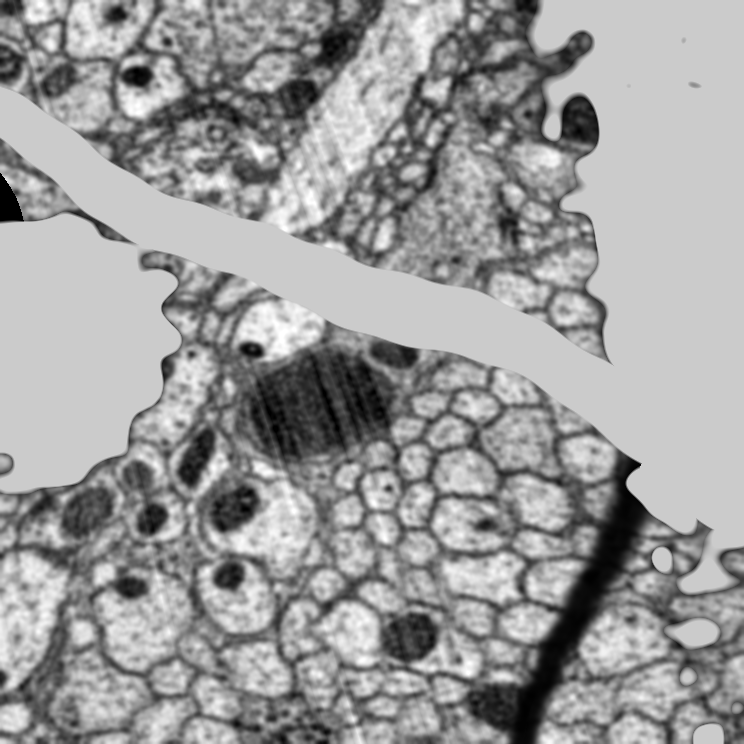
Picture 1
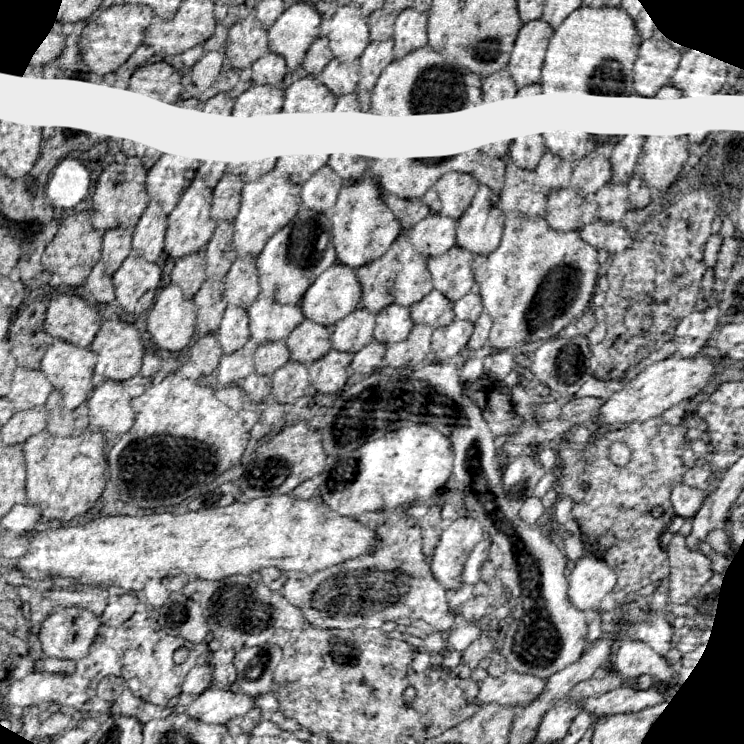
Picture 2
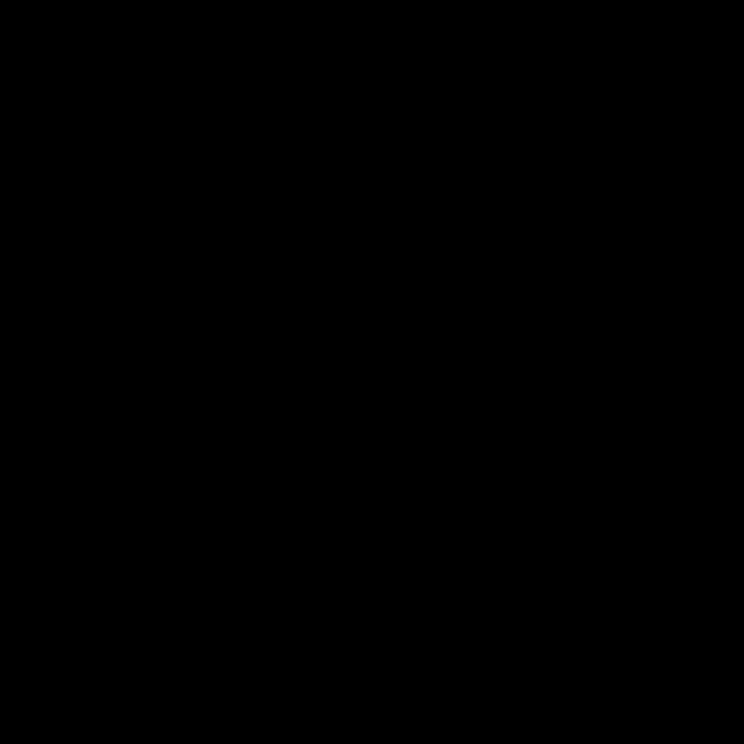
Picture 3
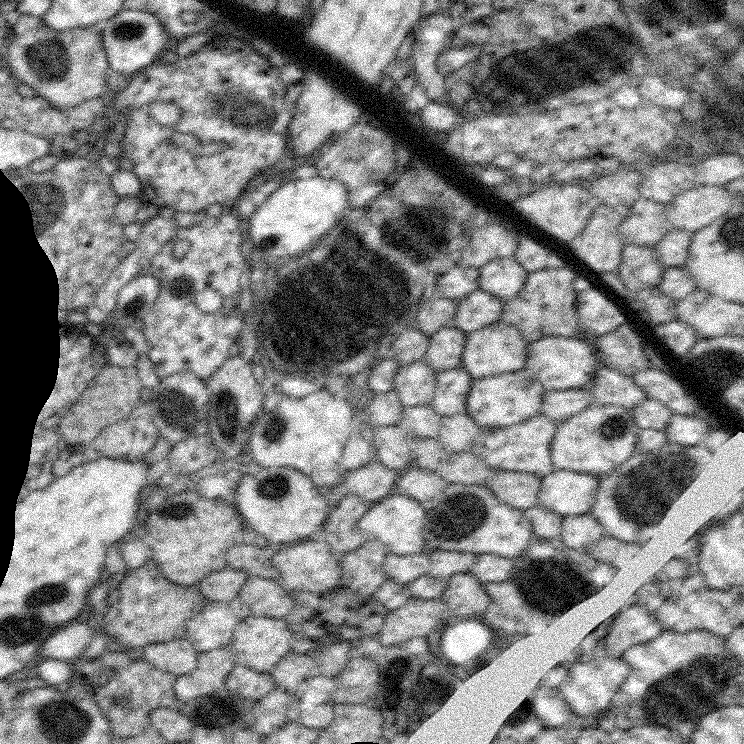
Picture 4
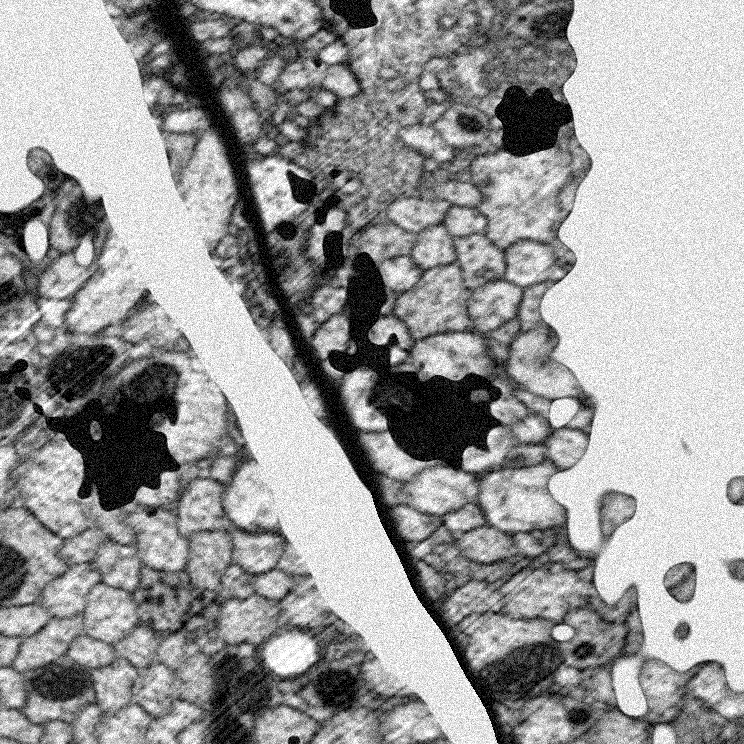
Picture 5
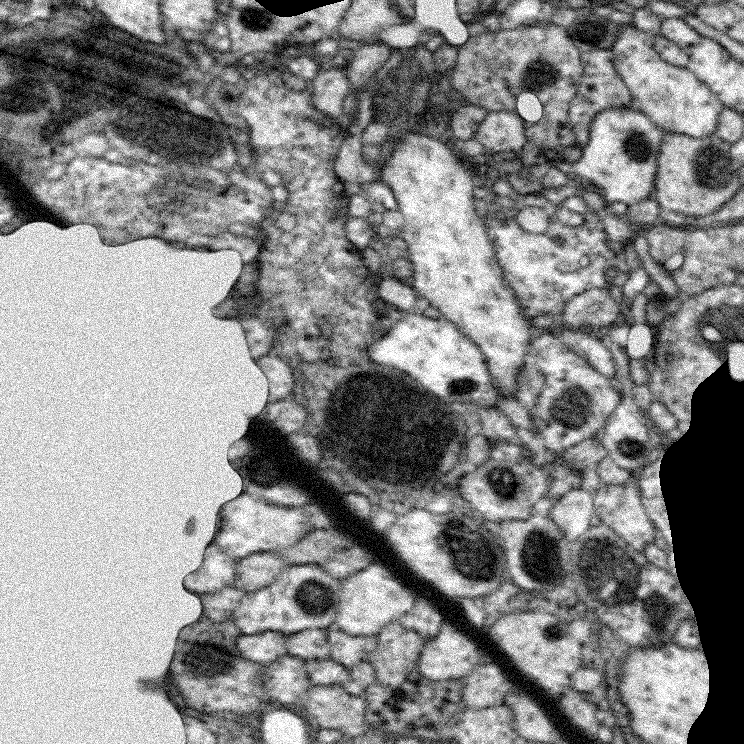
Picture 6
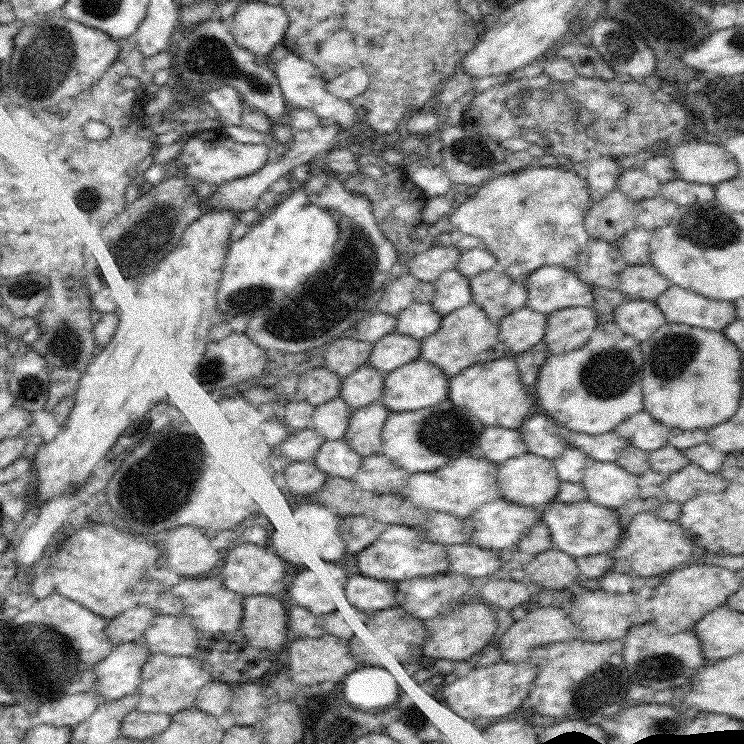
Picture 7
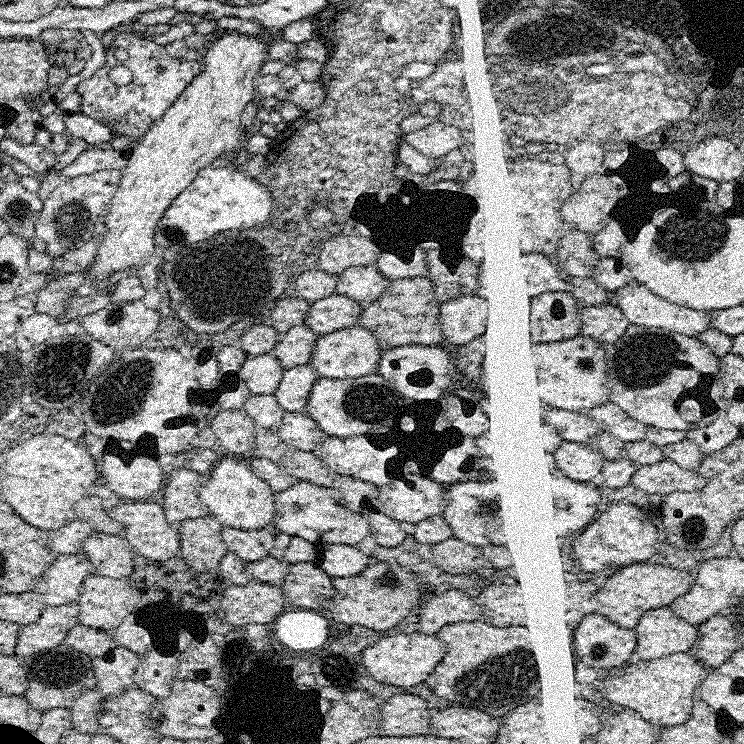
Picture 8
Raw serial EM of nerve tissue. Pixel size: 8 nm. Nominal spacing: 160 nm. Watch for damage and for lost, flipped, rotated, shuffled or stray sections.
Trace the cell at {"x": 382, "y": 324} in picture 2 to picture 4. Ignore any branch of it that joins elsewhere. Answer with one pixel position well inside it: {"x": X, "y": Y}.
{"x": 504, "y": 277}

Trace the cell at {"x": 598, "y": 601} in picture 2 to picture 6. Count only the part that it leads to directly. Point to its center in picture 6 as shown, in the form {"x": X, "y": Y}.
{"x": 503, "y": 132}

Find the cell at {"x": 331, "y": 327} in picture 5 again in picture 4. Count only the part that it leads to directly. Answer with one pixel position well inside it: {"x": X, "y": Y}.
{"x": 447, "y": 349}

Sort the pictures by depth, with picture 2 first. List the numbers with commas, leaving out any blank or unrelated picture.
2, 7, 5, 8, 6, 1, 4

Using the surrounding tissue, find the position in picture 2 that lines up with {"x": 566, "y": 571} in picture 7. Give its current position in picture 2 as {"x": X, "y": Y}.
{"x": 248, "y": 28}

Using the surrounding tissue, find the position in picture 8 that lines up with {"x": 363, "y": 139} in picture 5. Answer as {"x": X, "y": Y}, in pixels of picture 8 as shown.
{"x": 332, "y": 146}

